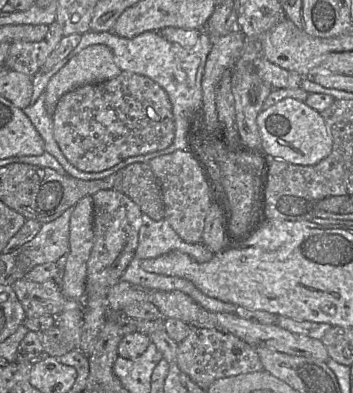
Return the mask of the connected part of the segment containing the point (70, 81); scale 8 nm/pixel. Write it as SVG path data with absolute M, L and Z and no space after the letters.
M105 45L84 48L62 67L48 82L45 108L53 114L58 100L67 92L88 84L97 84L118 76L121 70L114 63L112 50Z

